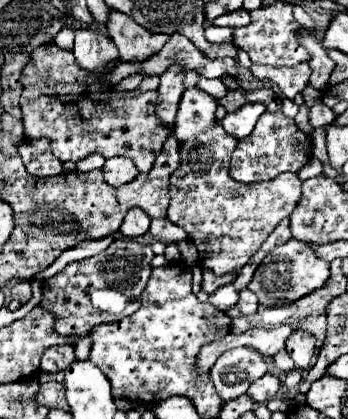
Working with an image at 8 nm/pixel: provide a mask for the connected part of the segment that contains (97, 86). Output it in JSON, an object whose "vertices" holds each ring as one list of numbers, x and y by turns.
{"vertices":[[51,44,49,48,39,46,31,54,33,56,21,74,25,136,33,140,47,138,53,156,61,162,79,162,97,152,103,158,131,158,139,172,149,172,157,152,171,134,169,126,163,124,155,112,157,92,127,96,125,90,113,90,113,86,105,82,105,76,117,62,111,62,105,72,95,76,93,72,83,72,75,62,73,52,63,50,57,44]]}

